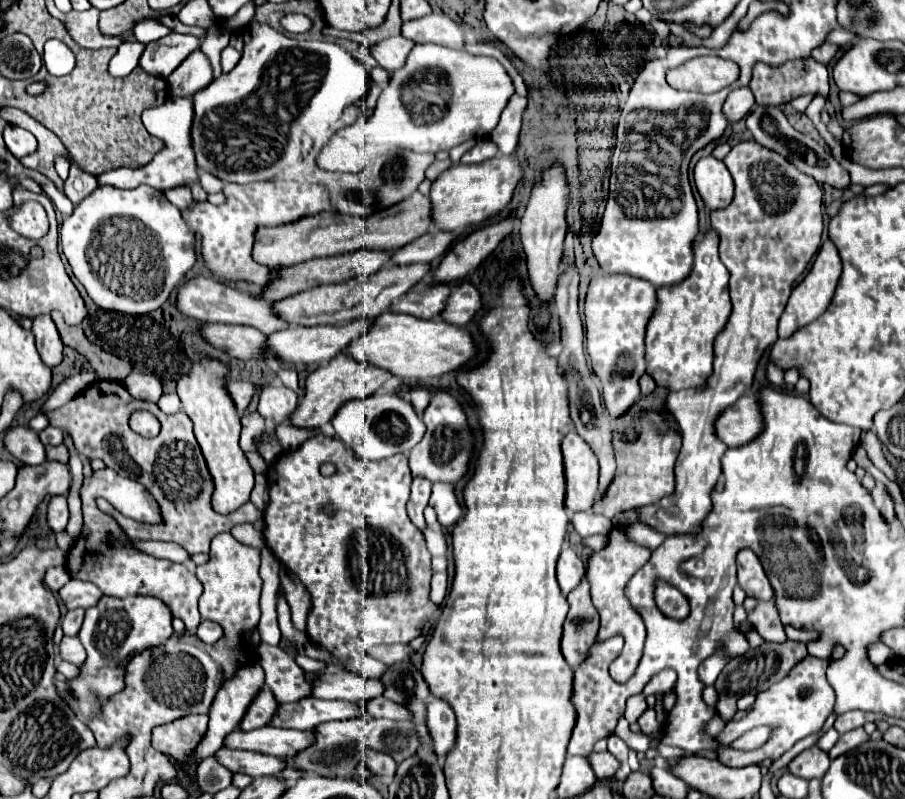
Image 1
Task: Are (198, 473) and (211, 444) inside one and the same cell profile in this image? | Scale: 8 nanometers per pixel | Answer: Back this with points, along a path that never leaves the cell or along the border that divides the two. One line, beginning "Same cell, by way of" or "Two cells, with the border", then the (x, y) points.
Two cells, with the border (185, 412), (193, 422), (194, 436), (200, 445), (201, 453), (212, 475), (212, 508), (218, 514), (232, 515), (232, 512), (242, 507)

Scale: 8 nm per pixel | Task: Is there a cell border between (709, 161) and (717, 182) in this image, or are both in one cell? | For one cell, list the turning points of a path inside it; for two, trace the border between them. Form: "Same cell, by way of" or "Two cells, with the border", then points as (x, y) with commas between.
Same cell, by way of (717, 178)

